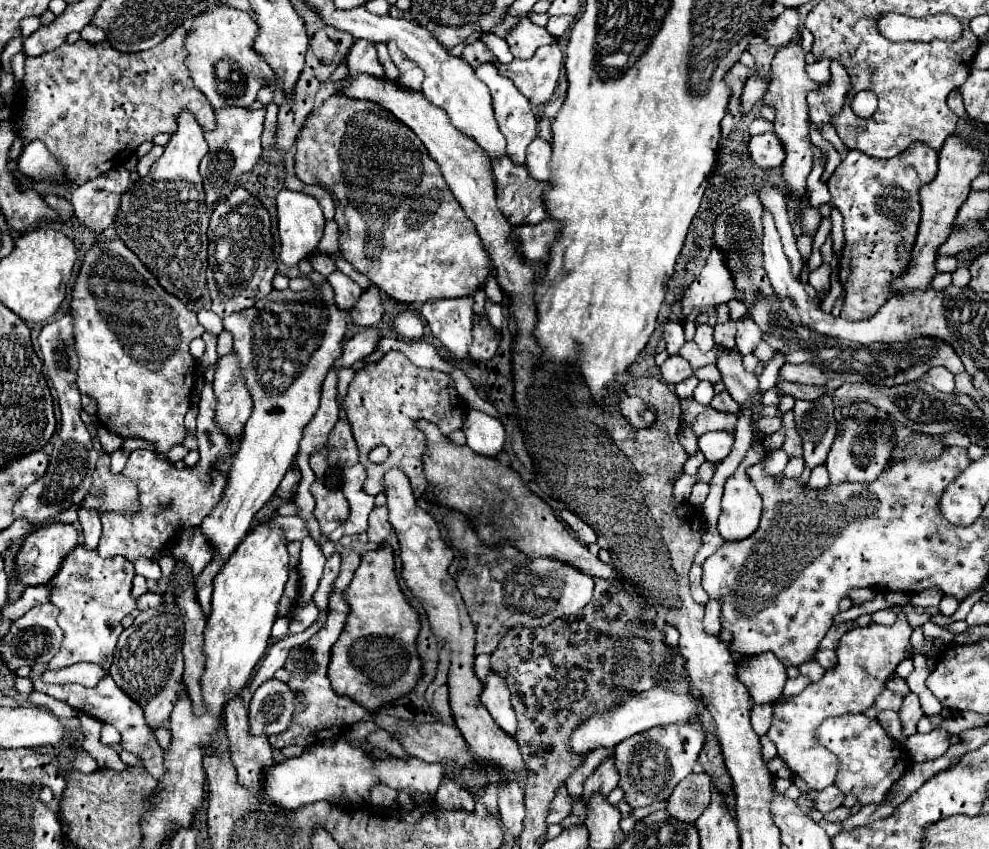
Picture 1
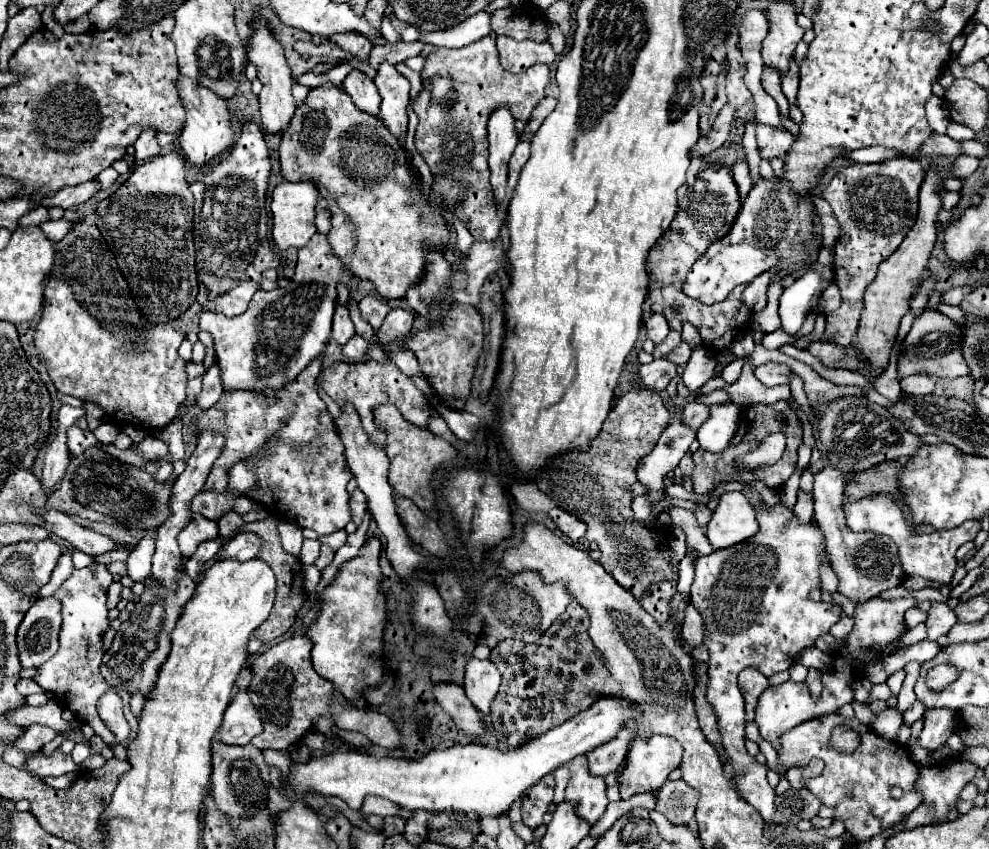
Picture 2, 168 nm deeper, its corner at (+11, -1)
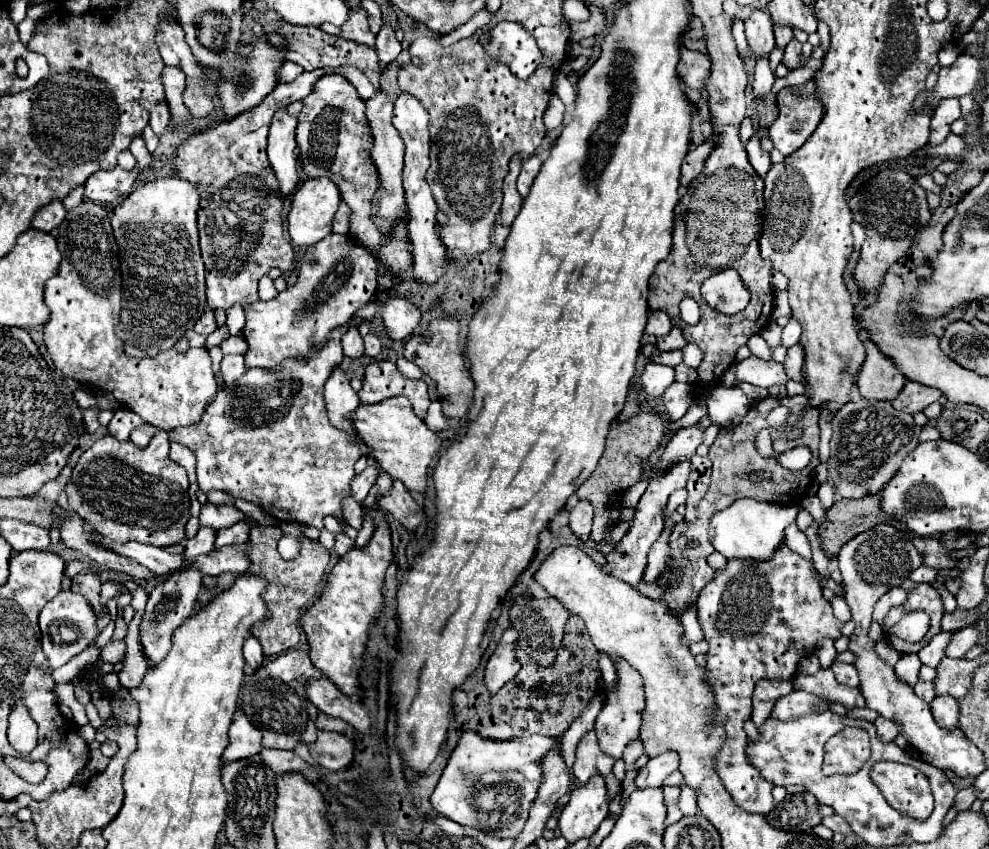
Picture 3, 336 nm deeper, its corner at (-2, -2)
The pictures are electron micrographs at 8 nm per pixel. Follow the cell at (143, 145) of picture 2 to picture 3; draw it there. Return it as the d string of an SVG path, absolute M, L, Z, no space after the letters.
M160 101L154 111L150 111L150 127L154 129L154 133L160 137L166 127L170 123L170 109L168 109L168 103L166 101Z

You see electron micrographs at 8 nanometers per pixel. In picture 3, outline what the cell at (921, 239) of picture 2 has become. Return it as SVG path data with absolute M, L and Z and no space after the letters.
M866 341L864 347L866 361L858 373L860 395L866 401L894 401L906 383L904 375L878 351L878 347L874 347L872 341Z

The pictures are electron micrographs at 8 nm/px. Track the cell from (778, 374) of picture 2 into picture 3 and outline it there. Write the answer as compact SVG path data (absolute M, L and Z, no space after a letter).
M748 357L744 361L736 361L732 363L736 381L744 381L756 387L770 387L774 383L786 383L788 377L784 373L784 367L780 363L774 361L764 361L758 357Z

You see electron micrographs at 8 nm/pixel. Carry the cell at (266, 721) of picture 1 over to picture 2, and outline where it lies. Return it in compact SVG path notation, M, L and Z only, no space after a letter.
M239 690L229 708L225 710L217 738L225 744L243 746L261 732L263 732L263 720L259 716L257 706L251 702L249 690Z

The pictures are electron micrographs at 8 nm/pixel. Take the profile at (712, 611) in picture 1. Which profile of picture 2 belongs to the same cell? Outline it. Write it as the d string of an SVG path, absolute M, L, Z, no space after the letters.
M695 606L685 608L685 620L683 620L683 640L689 646L703 644L703 618Z

